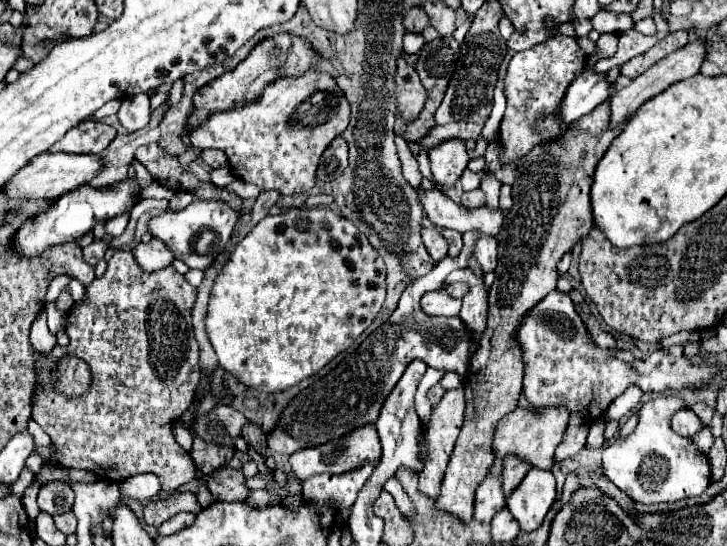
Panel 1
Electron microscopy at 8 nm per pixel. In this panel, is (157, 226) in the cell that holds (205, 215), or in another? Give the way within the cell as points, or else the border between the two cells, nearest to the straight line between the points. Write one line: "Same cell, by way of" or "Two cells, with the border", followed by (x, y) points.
Same cell, by way of (181, 221)

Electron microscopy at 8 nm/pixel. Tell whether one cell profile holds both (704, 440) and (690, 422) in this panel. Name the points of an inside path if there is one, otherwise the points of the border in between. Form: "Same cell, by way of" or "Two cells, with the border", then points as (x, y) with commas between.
Two cells, with the border (692, 438), (698, 432), (702, 431), (702, 429), (707, 427)

